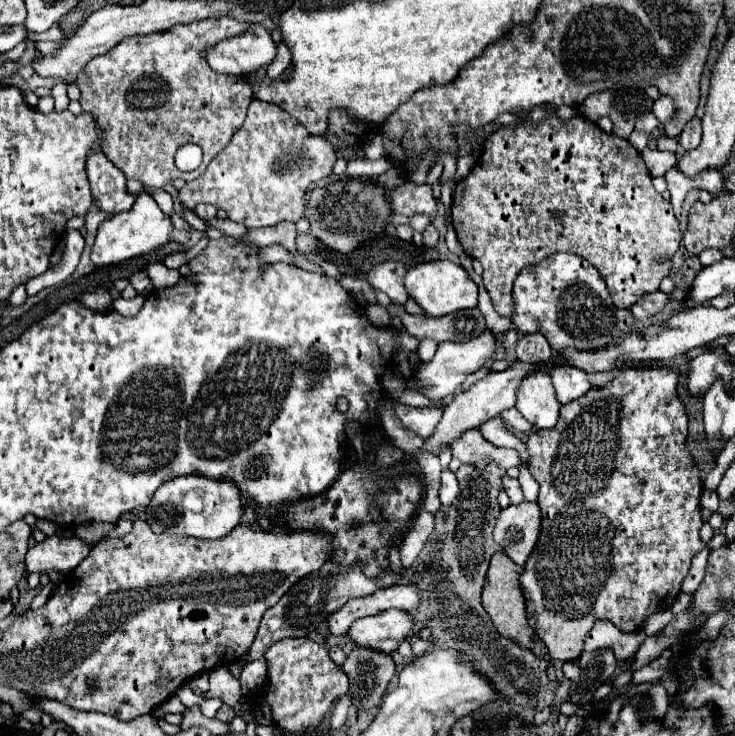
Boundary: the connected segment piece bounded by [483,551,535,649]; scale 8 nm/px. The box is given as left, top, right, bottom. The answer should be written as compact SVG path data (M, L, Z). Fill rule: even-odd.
M499 551L491 557L489 563L489 571L485 577L485 585L483 585L483 607L489 613L495 629L503 635L513 639L517 645L531 649L535 645L535 637L533 637L533 629L527 623L527 611L525 611L525 599L521 595L519 589L519 575L521 575L521 567L511 563L511 559Z

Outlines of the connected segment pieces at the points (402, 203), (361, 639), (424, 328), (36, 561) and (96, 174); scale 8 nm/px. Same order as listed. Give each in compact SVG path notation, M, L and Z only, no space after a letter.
M407 181L401 187L397 187L395 193L389 195L389 203L395 213L403 213L407 217L421 213L427 215L431 221L435 221L439 205L431 193L431 185L417 185L413 181Z
M383 611L367 619L357 619L347 629L351 643L361 647L371 647L381 653L393 653L403 639L413 631L413 619L405 611Z
M389 307L389 313L391 317L399 317L403 321L403 327L409 335L417 339L427 337L437 343L441 341L467 343L485 331L485 317L477 307L469 311L443 315L443 317L409 315L405 307Z
M47 537L45 541L31 547L25 555L25 567L29 573L43 573L43 571L73 571L89 553L89 545L79 537Z
M103 151L91 153L87 159L87 175L95 203L109 215L129 210L135 203L135 195L127 191L127 177L103 155Z

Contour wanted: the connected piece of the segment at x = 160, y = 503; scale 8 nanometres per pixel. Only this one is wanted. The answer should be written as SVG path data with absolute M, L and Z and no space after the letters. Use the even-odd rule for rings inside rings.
M181 475L165 481L145 509L145 519L155 533L191 535L201 539L219 539L239 525L243 515L241 491L233 479L211 479L203 475Z

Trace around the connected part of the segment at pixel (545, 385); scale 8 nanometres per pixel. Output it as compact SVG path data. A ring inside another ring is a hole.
M537 371L521 381L515 407L531 425L539 429L555 427L561 403L555 399L555 389L547 371Z

